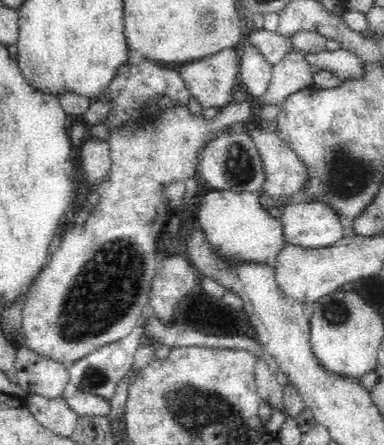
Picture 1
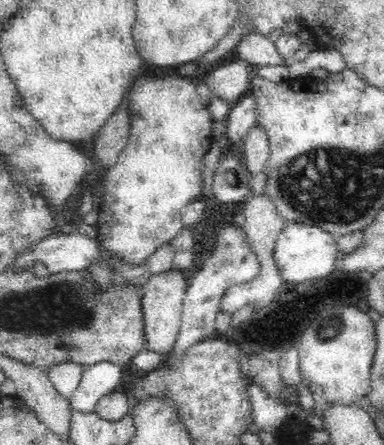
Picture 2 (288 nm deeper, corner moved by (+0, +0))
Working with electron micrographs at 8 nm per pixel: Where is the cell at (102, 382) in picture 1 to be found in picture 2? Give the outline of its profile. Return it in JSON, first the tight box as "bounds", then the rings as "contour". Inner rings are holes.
{"bounds":[72,364,122,414],"contour":[[[92,364],[84,368],[84,378],[72,396],[72,410],[92,414],[98,410],[104,396],[114,394],[122,386],[122,368],[118,364]]]}

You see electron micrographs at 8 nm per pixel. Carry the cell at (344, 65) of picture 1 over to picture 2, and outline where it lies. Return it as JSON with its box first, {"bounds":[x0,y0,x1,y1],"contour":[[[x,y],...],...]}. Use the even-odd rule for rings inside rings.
{"bounds":[234,34,284,70],"contour":[[[244,34],[234,50],[236,50],[236,58],[248,62],[252,70],[260,66],[280,66],[280,62],[284,60],[278,54],[276,44],[272,44],[262,34]]]}

